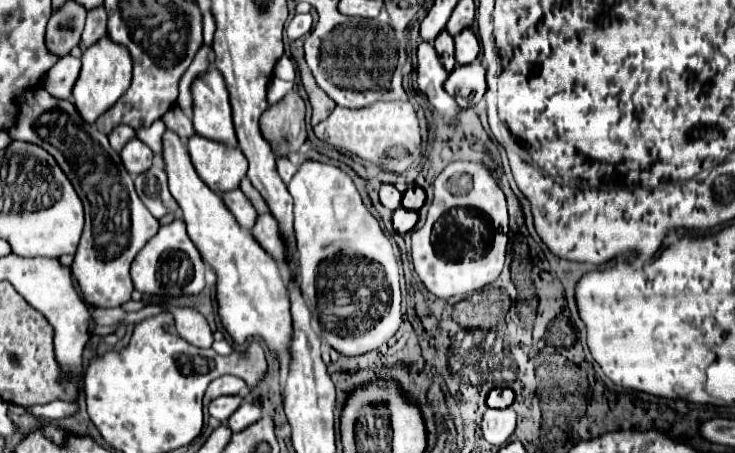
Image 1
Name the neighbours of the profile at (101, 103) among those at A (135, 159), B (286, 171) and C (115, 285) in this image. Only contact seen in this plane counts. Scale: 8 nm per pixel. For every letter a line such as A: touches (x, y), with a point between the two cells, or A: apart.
A: apart
B: apart
C: touches (80, 115)

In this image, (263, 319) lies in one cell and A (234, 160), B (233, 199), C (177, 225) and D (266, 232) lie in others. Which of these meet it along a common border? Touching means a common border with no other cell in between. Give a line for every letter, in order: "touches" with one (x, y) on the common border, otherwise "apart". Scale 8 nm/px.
A: touches (197, 172)
B: touches (233, 215)
C: touches (192, 241)
D: touches (265, 250)

